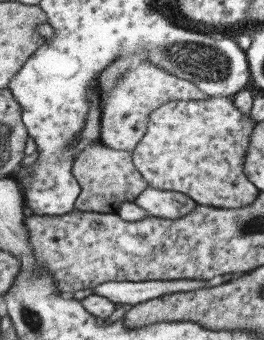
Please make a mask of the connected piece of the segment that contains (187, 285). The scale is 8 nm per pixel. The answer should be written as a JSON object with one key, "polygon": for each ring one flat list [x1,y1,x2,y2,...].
{"polygon":[[180,279,178,281,108,281,92,288,92,294,101,295,116,303,127,303,131,306,137,303,186,291,194,291,210,287,207,280]]}

